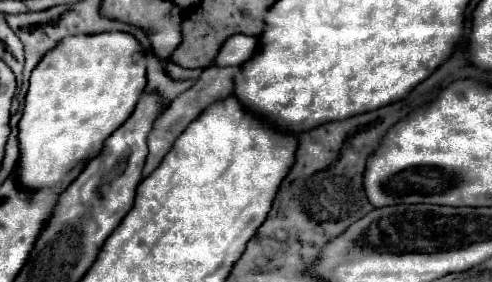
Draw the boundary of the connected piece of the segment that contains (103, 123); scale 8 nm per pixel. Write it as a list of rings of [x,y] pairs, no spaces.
[[[120,31],[100,33],[92,37],[76,35],[60,41],[44,59],[34,67],[30,87],[26,93],[26,105],[18,123],[18,183],[22,193],[36,193],[42,189],[60,187],[64,181],[76,179],[84,165],[94,159],[104,141],[132,115],[142,89],[146,87],[146,59],[140,43]]]

